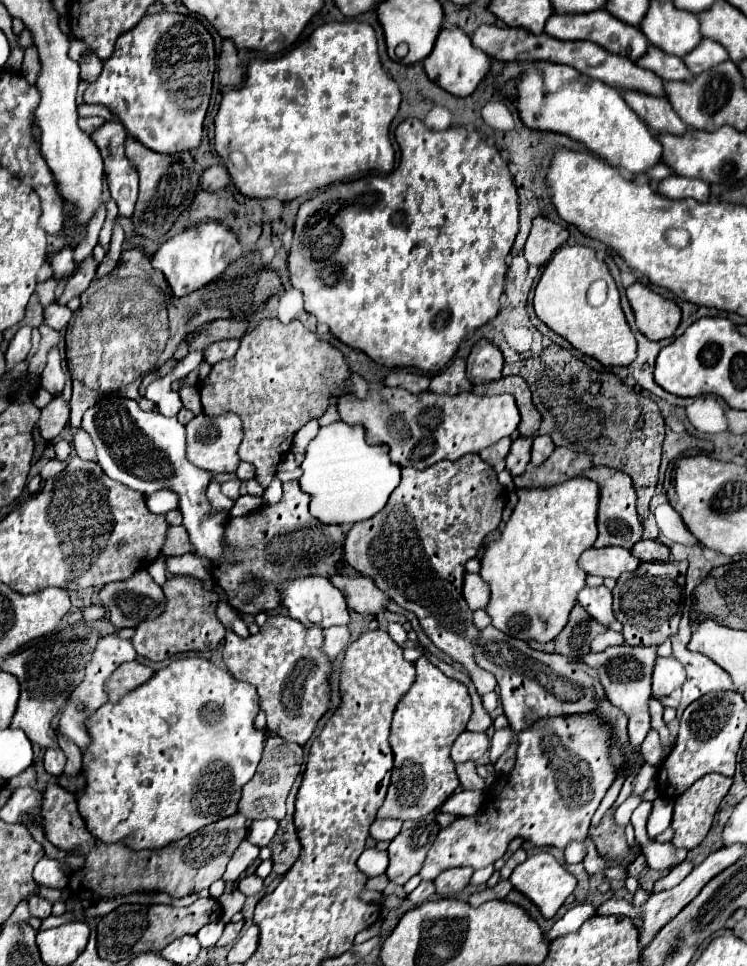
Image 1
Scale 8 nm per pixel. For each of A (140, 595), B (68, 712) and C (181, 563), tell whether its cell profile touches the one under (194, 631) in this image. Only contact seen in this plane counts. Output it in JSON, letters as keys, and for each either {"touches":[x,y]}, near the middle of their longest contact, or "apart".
{"A":{"touches":[159,614]},"B":{"touches":[133,646]},"C":{"touches":[188,575]}}

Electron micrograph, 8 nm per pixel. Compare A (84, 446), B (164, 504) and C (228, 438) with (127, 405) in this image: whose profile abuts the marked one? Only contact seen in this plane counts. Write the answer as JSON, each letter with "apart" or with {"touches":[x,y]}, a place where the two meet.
{"A":{"touches":[92,442]},"B":{"touches":[168,488]},"C":{"touches":[186,455]}}

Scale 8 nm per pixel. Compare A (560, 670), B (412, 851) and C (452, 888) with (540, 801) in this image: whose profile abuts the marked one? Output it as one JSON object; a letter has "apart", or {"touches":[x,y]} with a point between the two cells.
{"A":{"touches":[553,716]},"B":{"touches":[428,851]},"C":{"touches":[453,868]}}

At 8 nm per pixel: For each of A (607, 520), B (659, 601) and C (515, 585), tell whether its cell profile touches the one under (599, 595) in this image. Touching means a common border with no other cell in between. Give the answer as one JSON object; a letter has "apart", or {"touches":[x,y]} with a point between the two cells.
{"A":"apart","B":{"touches":[611,606]},"C":{"touches":[578,593]}}

